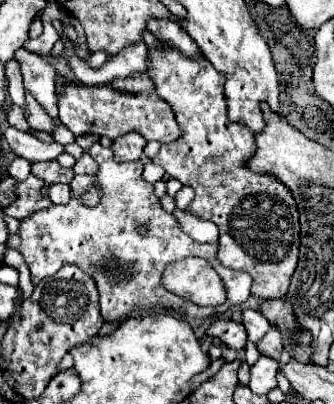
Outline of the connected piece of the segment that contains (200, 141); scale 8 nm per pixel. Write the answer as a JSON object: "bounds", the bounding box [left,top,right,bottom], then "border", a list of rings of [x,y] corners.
{"bounds":[148,46,300,300],"border":[[[162,46],[148,54],[148,76],[154,80],[158,96],[172,104],[182,130],[178,140],[162,144],[152,162],[184,186],[194,188],[196,198],[188,212],[212,220],[220,228],[218,260],[226,268],[248,272],[254,280],[254,296],[264,300],[284,296],[298,262],[300,224],[296,200],[276,176],[250,172],[248,160],[256,152],[254,132],[228,120],[224,100],[226,76],[206,58],[186,60],[180,52],[162,52]]]}

